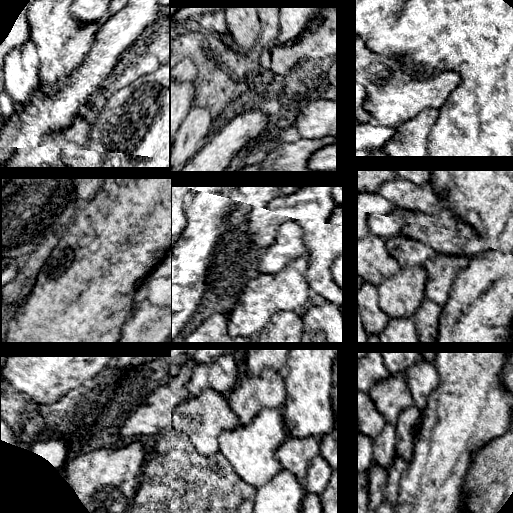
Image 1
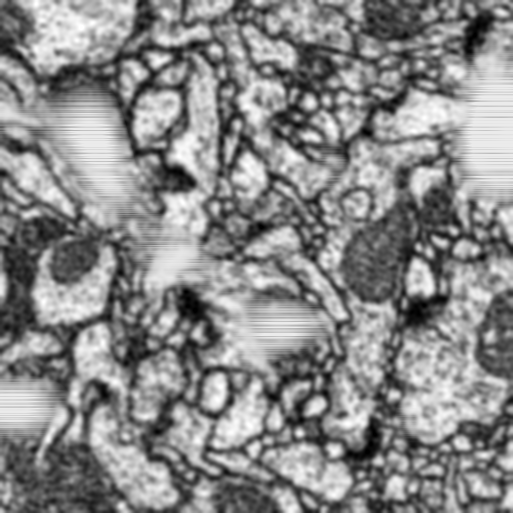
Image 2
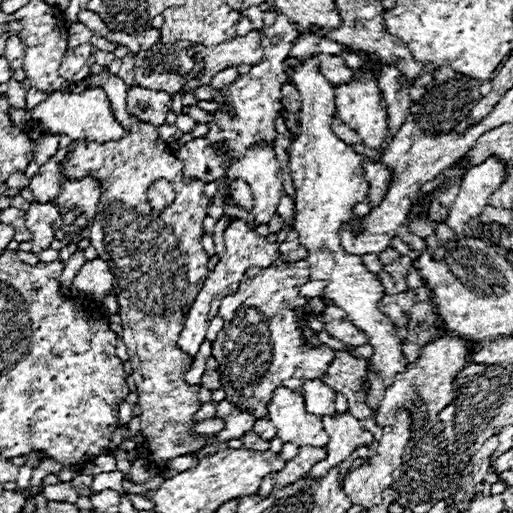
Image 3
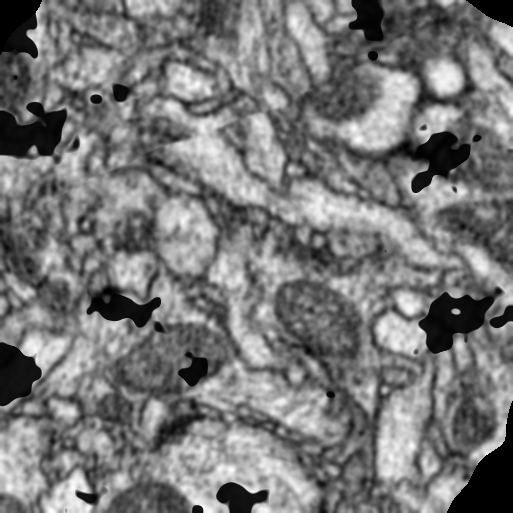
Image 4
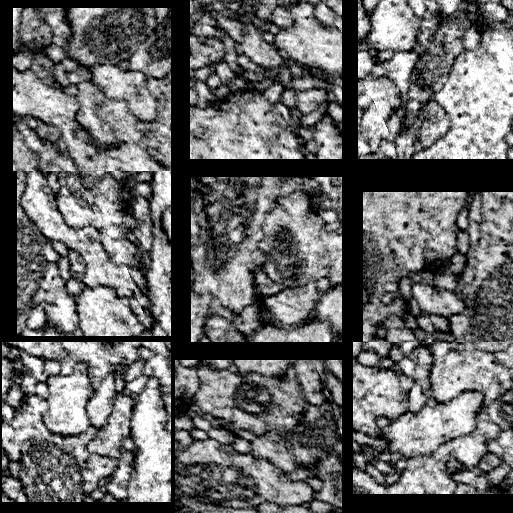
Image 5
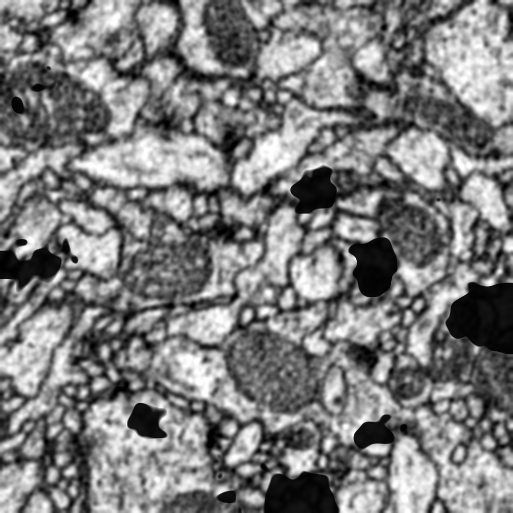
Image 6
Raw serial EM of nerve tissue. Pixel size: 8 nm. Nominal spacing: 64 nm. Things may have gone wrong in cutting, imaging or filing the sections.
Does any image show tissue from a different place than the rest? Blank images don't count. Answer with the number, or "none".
1

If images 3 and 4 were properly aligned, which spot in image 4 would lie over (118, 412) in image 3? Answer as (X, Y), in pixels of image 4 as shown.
(285, 452)

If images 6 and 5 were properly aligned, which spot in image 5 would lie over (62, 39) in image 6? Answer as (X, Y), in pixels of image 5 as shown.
(292, 203)

